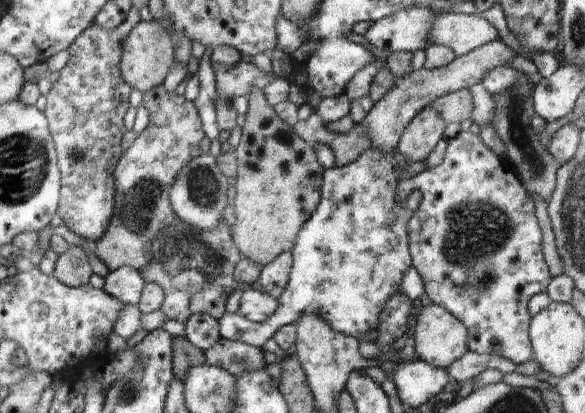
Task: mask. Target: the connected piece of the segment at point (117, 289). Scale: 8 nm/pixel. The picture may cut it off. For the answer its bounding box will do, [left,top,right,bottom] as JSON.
[102,265,145,305]

